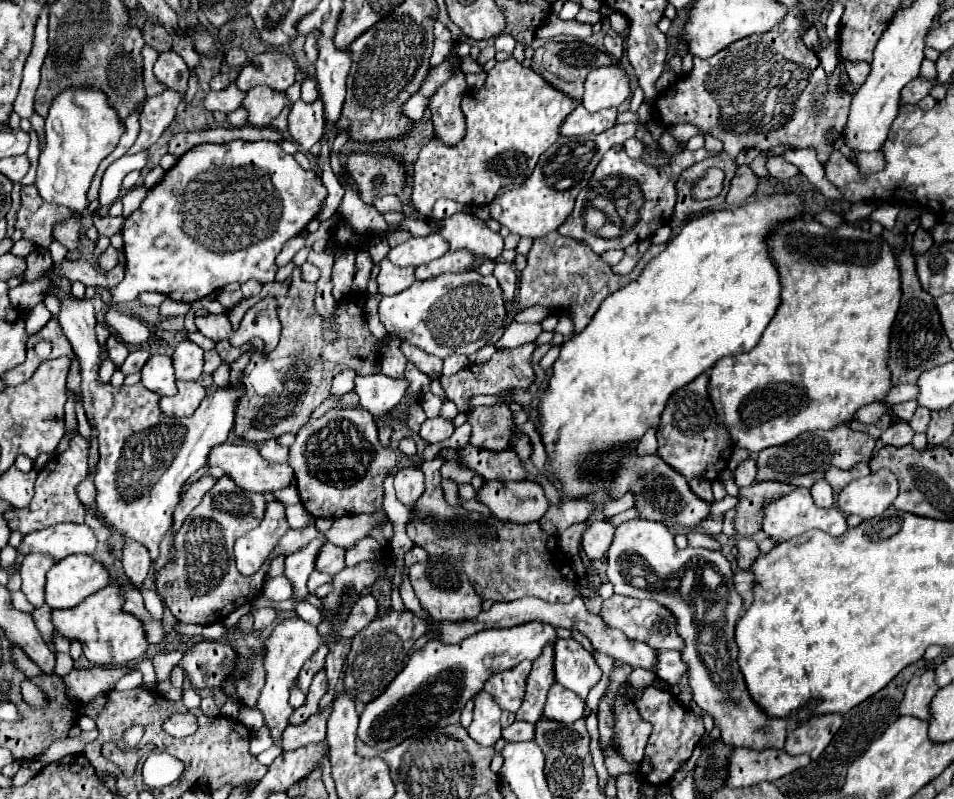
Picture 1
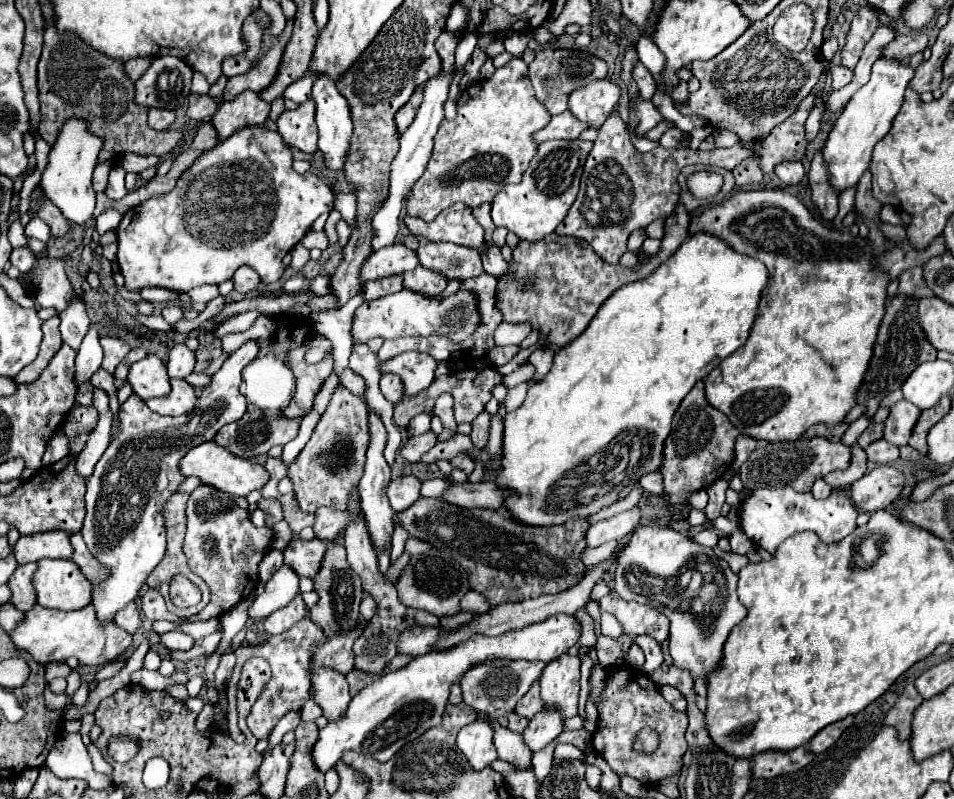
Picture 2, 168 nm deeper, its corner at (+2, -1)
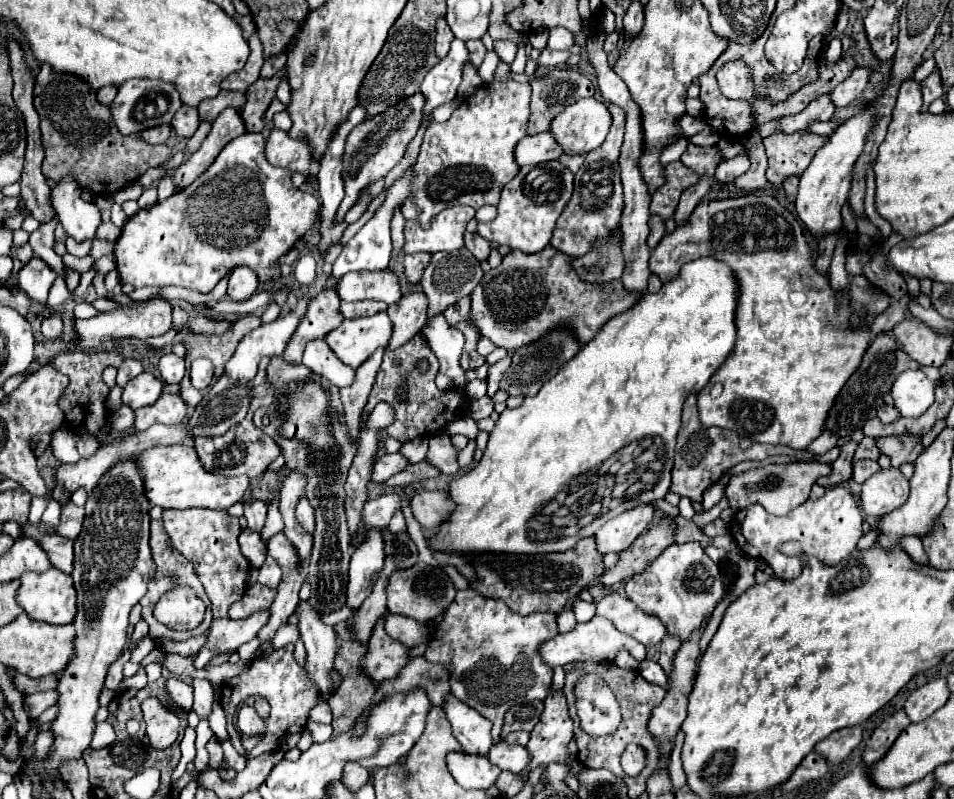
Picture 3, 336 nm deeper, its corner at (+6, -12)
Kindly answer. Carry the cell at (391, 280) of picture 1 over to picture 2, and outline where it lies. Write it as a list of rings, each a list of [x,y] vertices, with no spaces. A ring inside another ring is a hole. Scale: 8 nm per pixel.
[[[394,276],[394,278],[380,278],[374,282],[366,282],[364,284],[364,296],[366,300],[376,300],[394,292],[400,292],[402,286],[402,276]]]

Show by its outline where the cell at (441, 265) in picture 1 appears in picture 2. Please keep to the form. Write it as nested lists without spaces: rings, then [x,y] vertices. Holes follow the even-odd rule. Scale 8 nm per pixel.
[[[418,266],[416,270],[410,270],[410,274],[404,274],[404,288],[412,292],[420,292],[424,296],[438,296],[444,292],[448,278],[438,274],[436,270],[426,270]]]

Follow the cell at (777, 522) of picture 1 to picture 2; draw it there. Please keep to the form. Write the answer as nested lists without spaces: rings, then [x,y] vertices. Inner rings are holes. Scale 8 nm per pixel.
[[[790,486],[784,488],[758,488],[754,490],[740,506],[740,528],[744,534],[766,552],[774,554],[776,548],[792,534],[812,530],[816,532],[822,542],[840,542],[856,528],[858,510],[854,508],[850,496],[842,490],[834,490],[830,498],[816,500],[812,494],[796,492]]]

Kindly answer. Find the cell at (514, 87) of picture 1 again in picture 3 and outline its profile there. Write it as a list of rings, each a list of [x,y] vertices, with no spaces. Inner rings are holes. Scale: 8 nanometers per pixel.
[[[488,83],[482,85],[476,93],[472,93],[450,117],[446,123],[432,123],[424,133],[424,143],[418,155],[418,161],[414,163],[414,179],[410,187],[410,195],[402,203],[402,213],[406,219],[416,219],[426,229],[430,225],[430,219],[438,215],[442,209],[448,209],[452,205],[470,205],[474,209],[480,209],[482,205],[498,205],[502,187],[516,177],[518,165],[512,159],[512,151],[516,143],[526,137],[526,121],[530,115],[530,83]]]

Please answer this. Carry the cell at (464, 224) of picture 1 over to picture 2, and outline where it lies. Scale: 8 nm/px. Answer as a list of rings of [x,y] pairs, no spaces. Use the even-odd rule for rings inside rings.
[[[460,202],[446,208],[432,222],[406,216],[404,224],[414,236],[424,236],[430,242],[452,242],[470,248],[482,248],[484,244],[484,228],[474,220],[472,208]]]

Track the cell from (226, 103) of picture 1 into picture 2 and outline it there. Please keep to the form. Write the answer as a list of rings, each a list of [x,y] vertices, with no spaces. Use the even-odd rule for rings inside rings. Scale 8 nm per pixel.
[[[192,94],[188,100],[188,110],[186,114],[192,120],[204,120],[204,118],[212,118],[216,114],[216,110],[220,108],[220,104],[210,96],[210,94]]]

